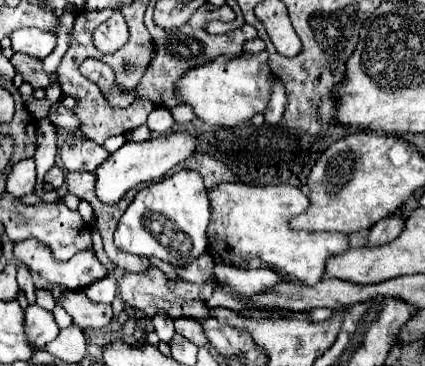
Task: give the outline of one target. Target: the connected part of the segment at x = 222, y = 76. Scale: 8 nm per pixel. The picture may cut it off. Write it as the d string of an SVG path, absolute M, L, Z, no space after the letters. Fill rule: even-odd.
M245 52L247 56L227 58L219 56L207 64L195 66L175 82L175 96L193 108L195 116L211 126L231 128L239 122L247 122L257 112L263 112L269 102L269 78L271 68L267 64L267 52Z

